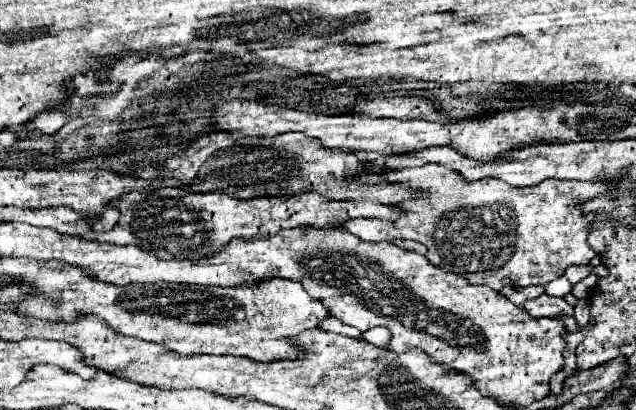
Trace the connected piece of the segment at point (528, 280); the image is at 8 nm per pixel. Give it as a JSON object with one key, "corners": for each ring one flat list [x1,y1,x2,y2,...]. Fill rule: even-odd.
{"corners":[[421,165,421,167,417,167,417,169,399,169,399,171,387,173,385,177,383,177,383,175,377,175,377,173,359,173,359,175,355,175,355,179,361,181,361,183,369,183,369,185,379,183,379,181,383,181,383,179,389,181,389,183,401,183,401,185,405,185,407,189,411,189,411,193,417,193,417,195,415,195,415,197,409,197,409,199,405,199,405,201,401,201,401,203,395,205,397,209,401,209,401,211,405,213,405,215,397,217,395,221,381,221,381,219,363,219,363,217,359,217,359,219,347,219,347,221,343,223,343,229,347,229,349,233,357,235,357,237,363,239,363,241,415,239,415,241,423,243,423,245,429,249,429,251,427,251,427,259,429,259,433,265,437,265,437,267,441,267,441,269,445,269,445,271,451,271,451,273,455,273,455,275,459,275,459,277,465,277,465,279,467,279,469,283,473,283,473,285,487,285,487,287,491,287,491,289,495,289,495,291,499,291,503,285,511,285,511,283,521,285,521,287,547,285,549,281,561,277,569,265,587,265,587,263,595,257,595,255,593,255,593,249,591,249,589,243,587,243,587,235,589,235,589,229,591,229,593,221,595,221,595,213,583,215,583,213,581,213,581,203,587,201,587,199,591,199,591,197,595,197,595,195,599,195,599,193,613,191,611,185,599,183,599,181,557,181,557,179,545,179,543,183,539,183,539,185,535,185,535,187,511,187,511,185,507,185,507,183,503,183,503,181,497,181,497,179,481,179,481,181,469,183,469,181,465,181,461,175,457,175,457,173,453,173,451,169,445,169,445,167,441,167,441,165]]}

